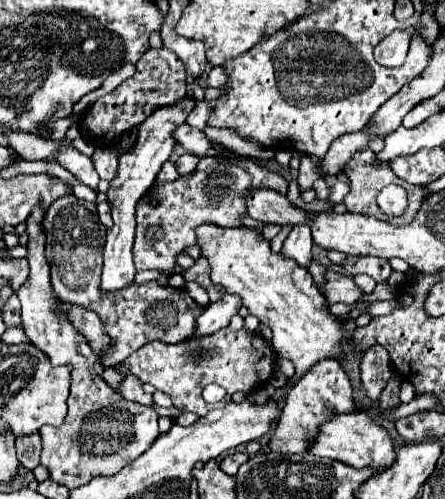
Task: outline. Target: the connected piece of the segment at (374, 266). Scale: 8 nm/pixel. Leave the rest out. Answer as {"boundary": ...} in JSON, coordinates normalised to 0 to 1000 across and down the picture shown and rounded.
{"boundary":[[[816,513],[816,517],[780,517],[771,537],[780,541],[780,549],[798,553],[798,549],[829,549],[843,565],[865,565],[879,549],[879,533],[870,521],[861,517],[843,517],[843,513]]]}

